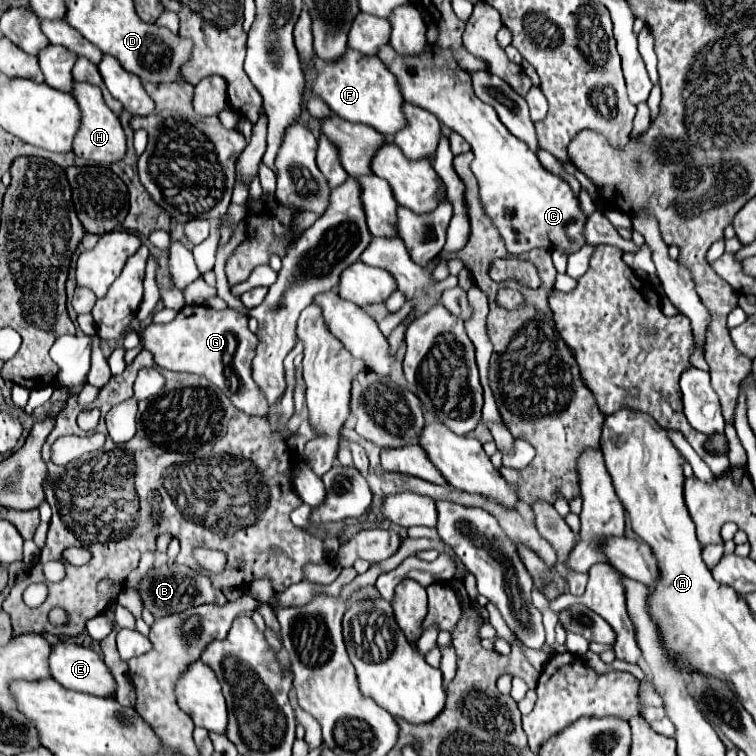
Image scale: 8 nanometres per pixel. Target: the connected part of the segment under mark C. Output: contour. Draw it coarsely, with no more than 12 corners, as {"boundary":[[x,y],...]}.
{"boundary":[[453,50],[377,56],[471,144],[509,254],[585,244],[569,184],[475,96]]}

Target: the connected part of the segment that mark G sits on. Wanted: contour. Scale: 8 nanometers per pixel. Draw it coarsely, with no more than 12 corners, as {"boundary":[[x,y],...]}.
{"boundary":[[183,306],[149,324],[165,370],[195,372],[265,416],[251,378],[257,336],[233,310]]}

